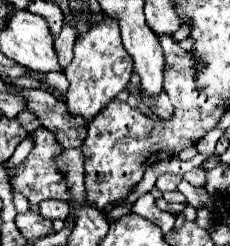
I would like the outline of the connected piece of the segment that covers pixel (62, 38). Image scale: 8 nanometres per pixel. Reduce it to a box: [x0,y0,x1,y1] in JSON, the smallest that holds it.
[55,24,77,68]

